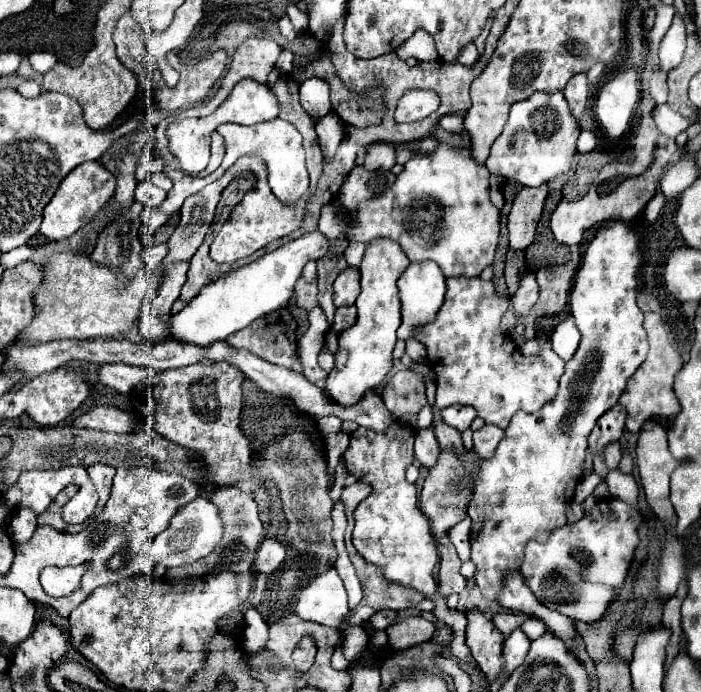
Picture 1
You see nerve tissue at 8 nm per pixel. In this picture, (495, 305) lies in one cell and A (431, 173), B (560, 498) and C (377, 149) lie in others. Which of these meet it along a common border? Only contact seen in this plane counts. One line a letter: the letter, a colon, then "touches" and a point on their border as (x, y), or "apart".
A: touches (463, 275)
B: touches (542, 405)
C: apart

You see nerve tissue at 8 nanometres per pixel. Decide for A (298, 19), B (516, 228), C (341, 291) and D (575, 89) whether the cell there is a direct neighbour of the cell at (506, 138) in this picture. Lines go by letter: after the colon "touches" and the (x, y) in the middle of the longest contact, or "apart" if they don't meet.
A: apart
B: touches (535, 186)
C: apart
D: touches (569, 107)

